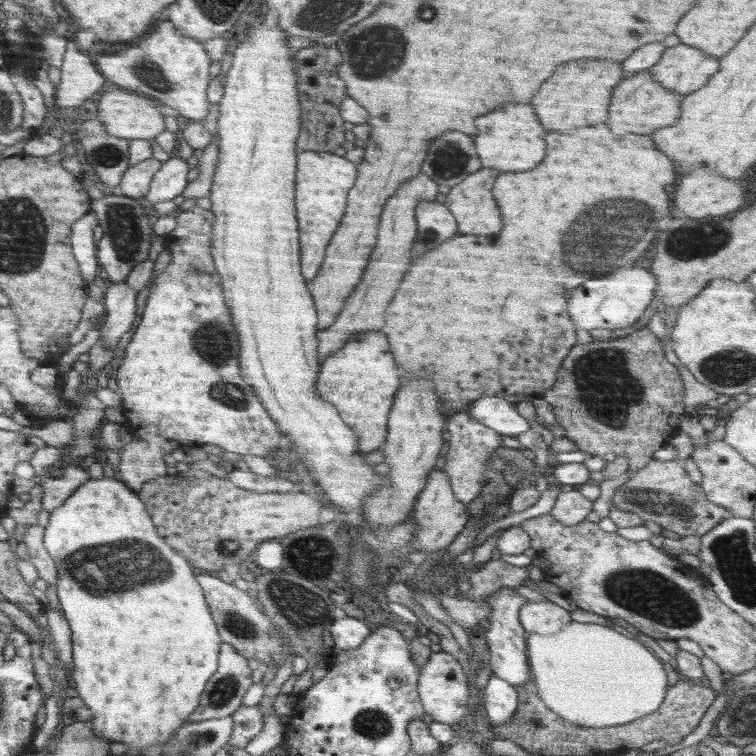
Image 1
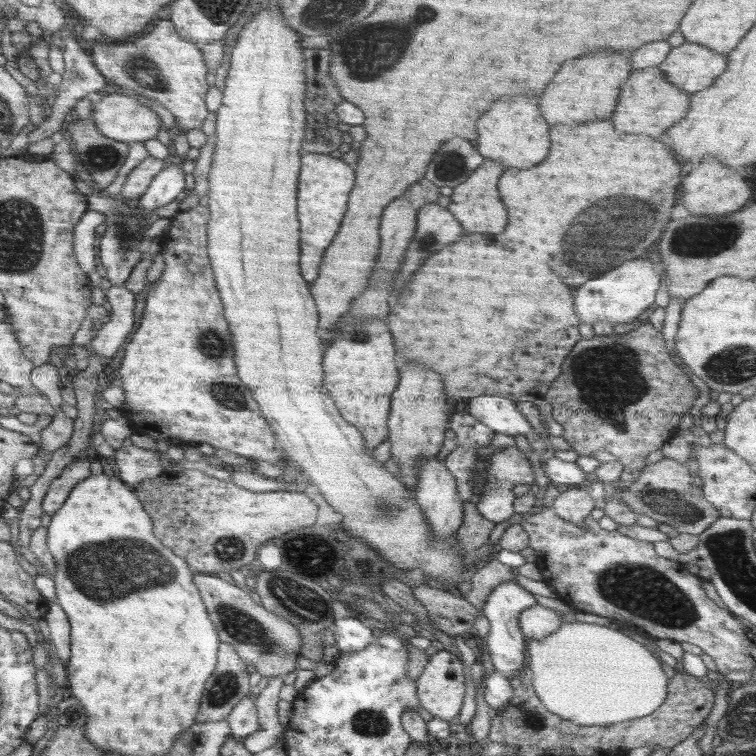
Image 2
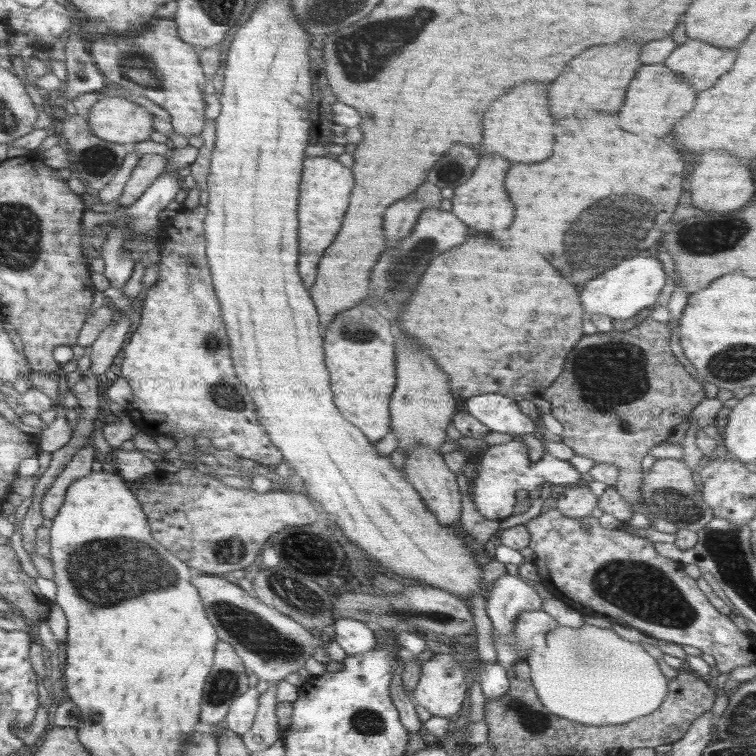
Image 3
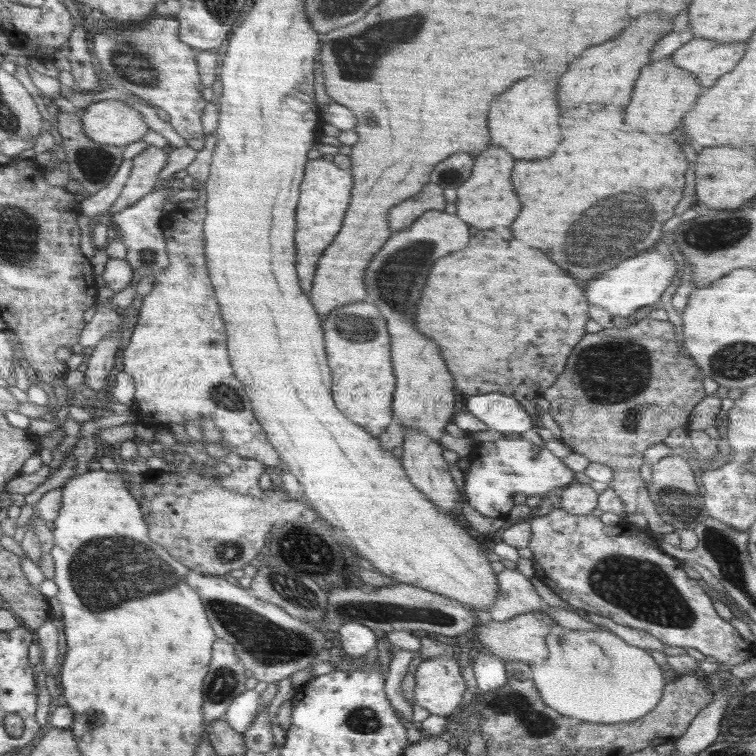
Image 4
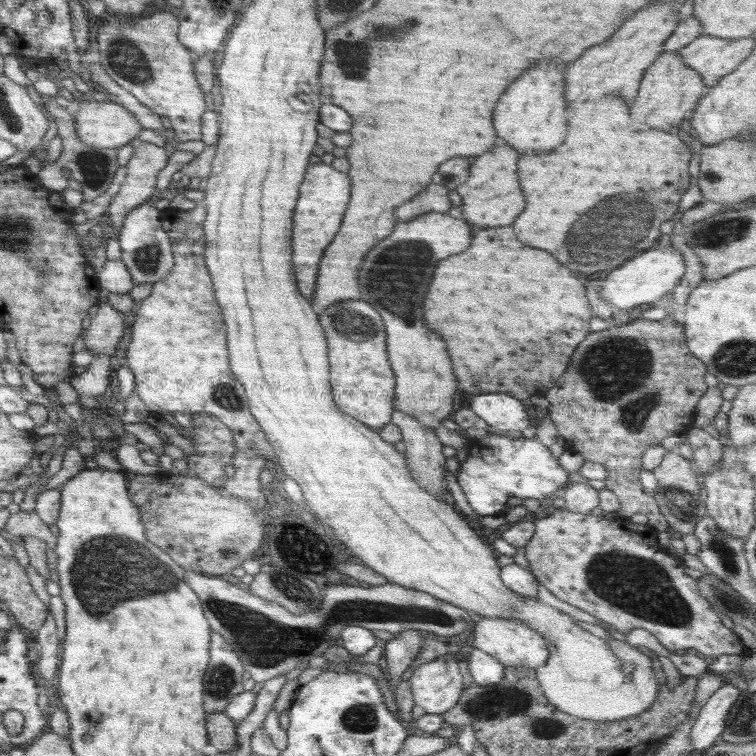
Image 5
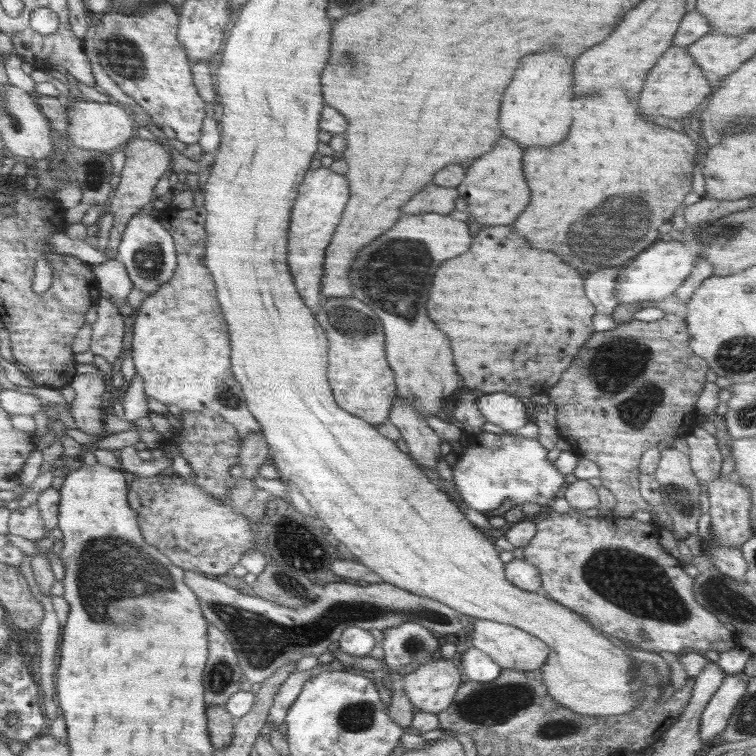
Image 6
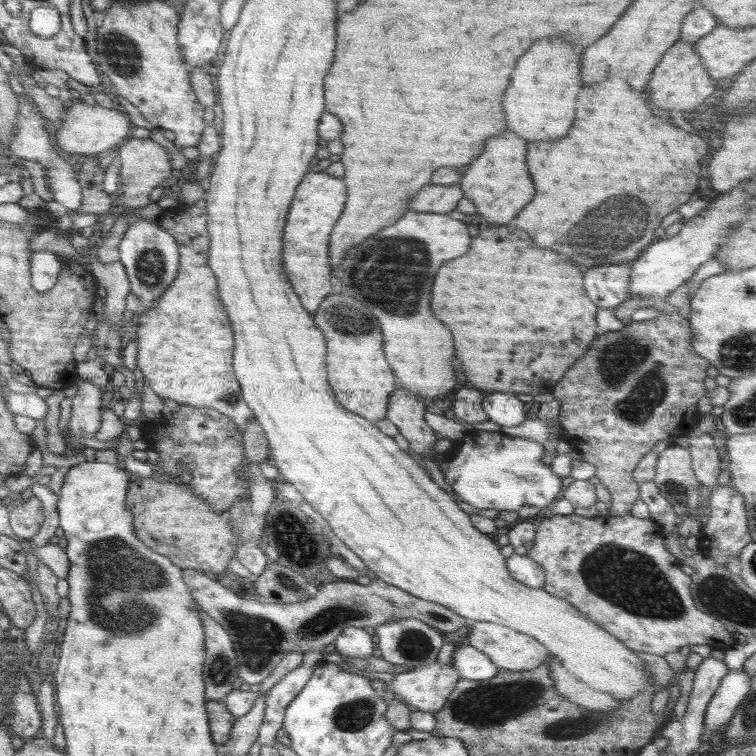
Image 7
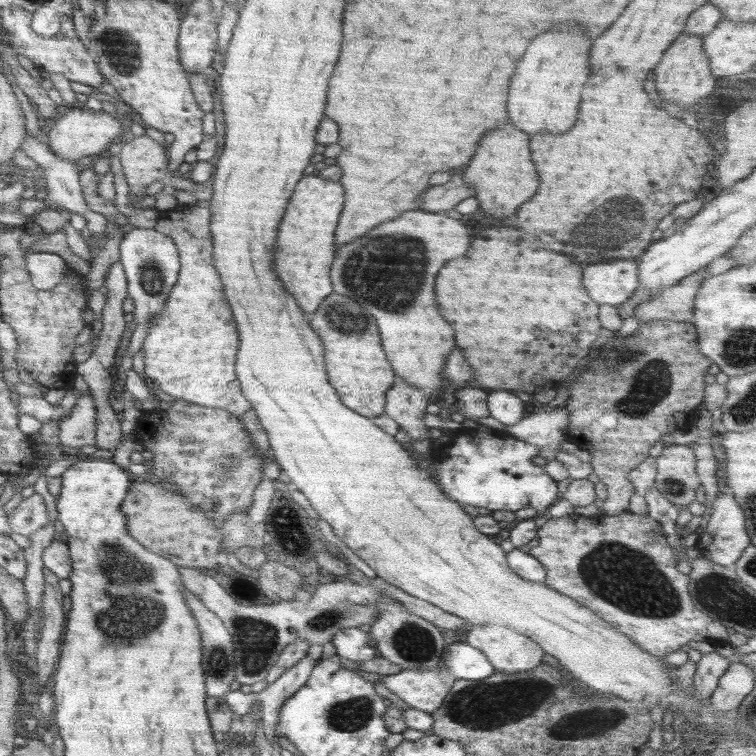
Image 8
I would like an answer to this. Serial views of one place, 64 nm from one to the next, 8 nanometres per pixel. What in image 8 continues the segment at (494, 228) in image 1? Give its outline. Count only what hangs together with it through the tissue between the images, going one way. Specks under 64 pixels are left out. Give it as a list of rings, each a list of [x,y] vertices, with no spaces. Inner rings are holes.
[[[506,124],[480,140],[476,156],[470,160],[468,170],[464,172],[464,182],[474,190],[474,198],[480,200],[480,208],[494,218],[506,218],[516,212],[516,208],[526,202],[538,190],[538,174],[530,160],[528,134],[520,132],[516,126]]]

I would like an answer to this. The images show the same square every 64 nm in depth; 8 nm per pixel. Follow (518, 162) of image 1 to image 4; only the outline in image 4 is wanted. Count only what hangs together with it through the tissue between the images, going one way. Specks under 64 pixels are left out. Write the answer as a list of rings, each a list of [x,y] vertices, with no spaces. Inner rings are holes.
[[[530,76],[516,82],[508,92],[498,96],[488,114],[492,144],[506,148],[518,160],[548,158],[560,144],[560,110],[556,102],[556,80]]]

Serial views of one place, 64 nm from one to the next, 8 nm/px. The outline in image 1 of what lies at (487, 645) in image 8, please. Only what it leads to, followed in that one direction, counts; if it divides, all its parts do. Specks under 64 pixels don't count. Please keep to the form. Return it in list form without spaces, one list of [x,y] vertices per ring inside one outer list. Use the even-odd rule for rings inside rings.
[[[529,600],[521,606],[519,619],[522,628],[540,636],[549,636],[568,624],[571,620],[570,611],[556,605],[554,602],[534,602]]]

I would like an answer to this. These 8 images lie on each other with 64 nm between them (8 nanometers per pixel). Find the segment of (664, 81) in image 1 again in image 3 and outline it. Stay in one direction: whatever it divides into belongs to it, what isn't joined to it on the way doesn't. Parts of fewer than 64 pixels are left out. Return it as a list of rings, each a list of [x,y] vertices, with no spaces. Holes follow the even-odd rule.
[[[688,39],[678,45],[663,63],[700,92],[716,84],[732,68],[735,60],[736,49]]]

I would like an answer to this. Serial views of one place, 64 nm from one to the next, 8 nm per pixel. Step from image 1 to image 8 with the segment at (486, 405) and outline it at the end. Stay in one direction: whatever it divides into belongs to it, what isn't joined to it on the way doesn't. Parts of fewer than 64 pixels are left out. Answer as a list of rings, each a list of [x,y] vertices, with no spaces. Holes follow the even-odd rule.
[[[490,390],[487,395],[490,416],[504,424],[514,424],[524,416],[524,405],[518,396],[507,390]]]

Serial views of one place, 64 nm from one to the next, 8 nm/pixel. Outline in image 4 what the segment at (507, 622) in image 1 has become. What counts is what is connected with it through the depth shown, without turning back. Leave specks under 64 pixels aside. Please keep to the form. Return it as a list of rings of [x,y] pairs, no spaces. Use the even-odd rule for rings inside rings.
[[[505,568],[496,575],[496,580],[499,582],[499,596],[490,612],[494,621],[502,622],[524,613],[547,608],[530,579],[517,568]]]

